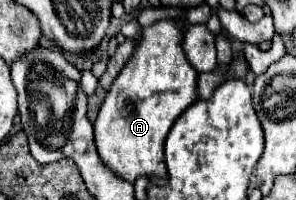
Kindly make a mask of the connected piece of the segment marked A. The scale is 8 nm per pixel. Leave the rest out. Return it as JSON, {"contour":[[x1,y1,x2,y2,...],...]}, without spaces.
{"contour":[[162,19,152,23,150,27,144,27,138,45,134,49,134,55,128,59,120,75,114,79,100,107,100,113,94,121,98,155,118,177,126,179,128,183,134,183,140,175,156,175,156,177,166,175,166,165,164,165,166,135,174,125,174,121,178,119,178,115,182,115,182,111,188,109,198,99,196,93,198,71,186,59,182,43,184,43,184,29,174,19]]}

